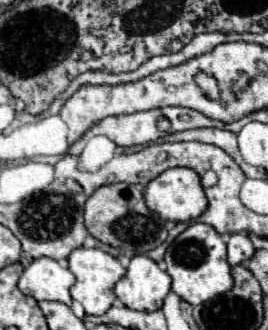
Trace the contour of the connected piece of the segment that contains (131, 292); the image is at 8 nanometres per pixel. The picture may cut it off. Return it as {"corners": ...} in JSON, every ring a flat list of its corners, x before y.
{"corners":[[136,254,130,260,126,276,116,282,114,292,130,310,158,310,170,292,170,282,172,278,152,258]]}

